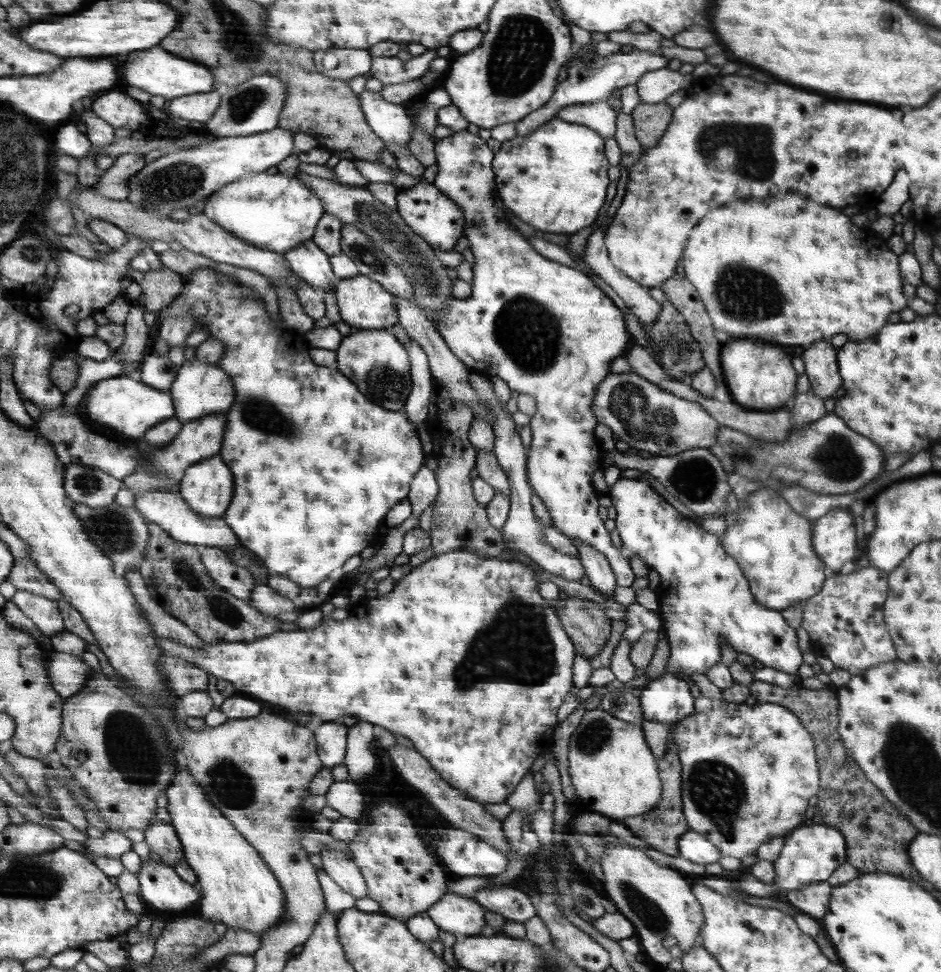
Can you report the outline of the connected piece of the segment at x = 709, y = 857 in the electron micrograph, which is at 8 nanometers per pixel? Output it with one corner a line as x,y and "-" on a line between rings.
689,830
681,836
679,842
680,855
696,864
712,864
721,858
721,851
707,836

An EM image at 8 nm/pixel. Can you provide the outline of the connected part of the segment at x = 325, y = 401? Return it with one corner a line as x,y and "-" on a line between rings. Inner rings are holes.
197,267
189,276
189,283
184,286
183,291
173,300
169,307
160,309
157,313
158,318
162,317
194,317
194,322
201,324
206,328
210,339
219,340
225,346
222,358
217,362
218,368
224,369
233,379
236,387
236,396
234,404
226,412
228,417
228,426
226,428
223,447
219,452
222,460
228,463
232,469
234,492
233,500
229,504
229,510
225,513
223,520
228,527
238,537
238,541
248,551
251,551
256,557
261,558
262,564
267,568
270,574
278,574
282,577
292,580
301,588
317,588
321,582
328,578
329,574
344,566
346,560
352,559
355,555
374,544
373,537
378,535
378,529
385,527
384,514
398,504
402,498
408,496
408,486
411,486
414,475
424,466
424,460
428,457
422,450
422,443
417,433
416,425
409,420
408,413
402,409
382,408
376,402
370,401
365,393
362,393
353,381
338,371
338,376
332,376
330,367
318,365
312,362
311,354
308,354
308,344
298,338
290,336
292,344
284,346
282,344
282,331
280,327
275,327
271,323
270,315
266,312
265,303
257,301
254,297
247,297
234,284
229,281
229,277
212,269
212,267

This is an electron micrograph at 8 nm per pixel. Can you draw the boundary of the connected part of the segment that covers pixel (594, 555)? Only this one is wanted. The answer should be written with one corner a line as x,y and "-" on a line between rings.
576,540
573,544
580,550
580,563
583,564
592,586
598,588
599,594
606,594
607,598
612,598
614,588
617,587
617,580
606,556
592,546
582,544
580,540

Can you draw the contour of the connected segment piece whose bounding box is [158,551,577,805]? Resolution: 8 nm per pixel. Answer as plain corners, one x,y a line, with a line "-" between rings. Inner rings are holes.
454,551
446,552
446,554
438,554
438,556
433,556
429,561
421,563
420,565
413,567
412,573
408,576
402,578
402,580
395,582
394,590
386,595
375,595
370,594
367,598
363,599
361,602
352,605
351,615
346,620
337,621
332,617
324,617
322,624
319,624
316,628
313,629
300,629
298,631
278,631
270,636
256,640
253,643
226,643
222,642
216,645
206,645
202,642
202,647
198,649
192,649
192,647
186,647
182,645
182,642
176,642
171,638
159,637
158,639
158,648
162,652
166,652
168,656
176,656
176,658
182,658
184,662
188,662
198,668
204,669
210,676
213,681
222,678
222,680
228,680
231,682
238,695
249,696
258,700
262,704
270,703
275,704
278,707
282,707
288,711
298,711
299,713
304,713
305,715
311,716
313,720
317,722
326,722
326,721
342,721
342,718
345,716
352,716
352,718
357,718
358,721
366,721
374,726
382,726
386,730
390,730
394,735
400,734
400,736
405,736
412,740
415,745
415,749
430,762
432,768
440,774
440,776
448,782
450,786
468,794
468,798
474,802
478,802
483,805
487,804
498,804
506,802
506,798
512,794
517,788
517,784
521,782
524,778
524,772
528,772
528,768
534,764
534,760
538,758
538,754
547,753
548,750
552,751
552,736
554,736
554,728
550,726
556,726
559,720
556,720
556,710
561,707
561,704
565,702
565,699
568,698
570,690
572,690
574,684
573,680
573,663
577,657
577,648
573,644
572,638
565,631
563,624
561,623
555,609
552,607
552,603
544,599
539,594
539,585
534,577
534,573
528,567
523,566
519,560
515,559
498,559
498,558
482,558
481,556
476,556
474,553
469,553
468,551

